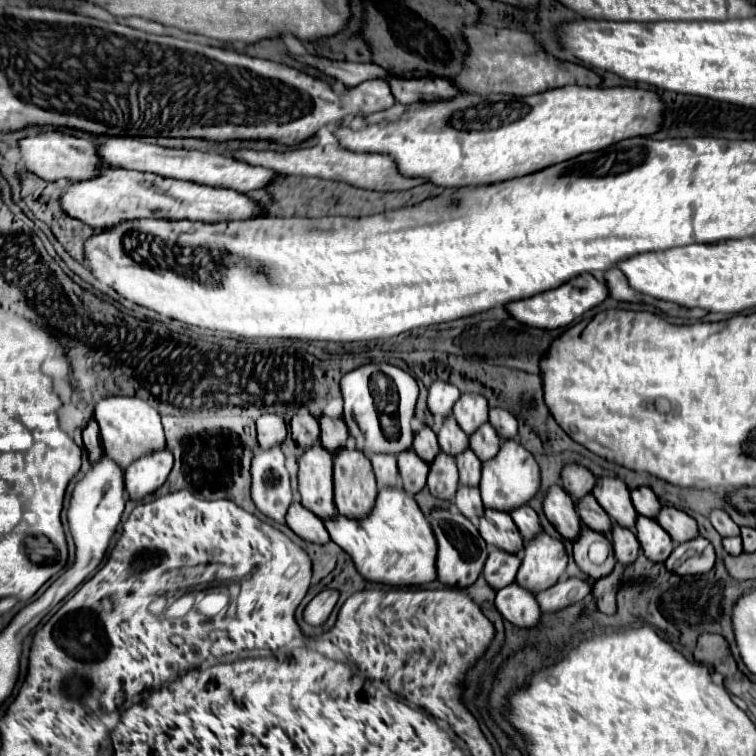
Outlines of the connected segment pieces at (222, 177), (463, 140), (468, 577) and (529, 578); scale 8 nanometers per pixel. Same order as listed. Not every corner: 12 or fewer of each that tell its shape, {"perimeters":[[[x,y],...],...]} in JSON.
{"perimeters":[[[96,136],[112,168],[248,192],[274,172],[234,158]],[[630,86],[458,94],[334,136],[402,176],[510,180],[658,130]],[[432,510],[436,572],[446,586],[476,582],[488,558],[460,512]],[[546,532],[524,540],[516,582],[532,594],[564,574],[568,554]]]}

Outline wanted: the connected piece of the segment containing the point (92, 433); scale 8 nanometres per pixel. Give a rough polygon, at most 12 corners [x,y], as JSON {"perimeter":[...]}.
{"perimeter":[[94,418],[88,420],[82,438],[90,460],[98,460],[100,430]]}

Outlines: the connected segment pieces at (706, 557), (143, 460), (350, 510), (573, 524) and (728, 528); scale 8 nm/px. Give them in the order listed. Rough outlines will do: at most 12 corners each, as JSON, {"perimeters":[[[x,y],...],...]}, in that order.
{"perimeters":[[[698,536],[678,544],[666,568],[702,574],[714,566],[712,544]],[[160,448],[124,470],[132,500],[160,488],[172,454]],[[362,450],[334,452],[334,502],[362,518],[378,494]],[[554,484],[544,514],[566,538],[578,538],[582,520],[574,500]],[[712,510],[710,522],[720,536],[738,536],[740,528],[724,510]]]}

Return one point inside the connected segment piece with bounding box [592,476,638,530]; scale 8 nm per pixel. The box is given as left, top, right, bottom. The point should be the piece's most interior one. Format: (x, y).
(612, 494)

